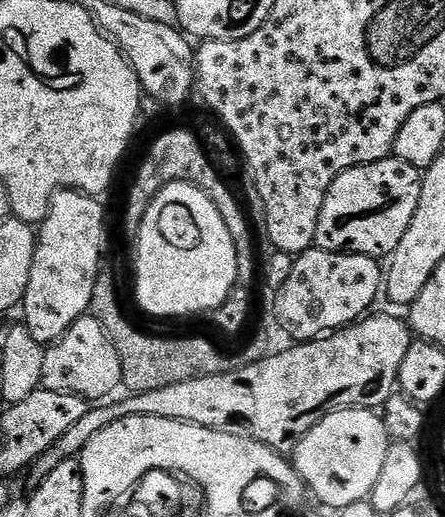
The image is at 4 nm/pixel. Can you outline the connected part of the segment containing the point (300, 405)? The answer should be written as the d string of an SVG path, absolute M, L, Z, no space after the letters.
M369 313L358 322L344 327L342 330L333 330L323 336L314 338L310 342L292 344L289 350L280 350L269 353L267 357L259 361L249 361L244 366L229 369L218 376L206 376L205 378L195 378L194 380L182 380L182 384L166 384L166 388L154 388L152 392L142 392L141 394L129 393L128 398L121 402L109 401L107 404L93 405L78 420L78 424L73 424L67 432L62 435L62 440L58 440L52 445L39 460L31 467L33 483L40 483L62 464L62 460L76 458L110 424L114 424L123 418L130 416L158 416L159 418L169 418L179 422L189 422L198 424L206 428L215 430L226 430L235 427L235 422L241 422L245 426L251 437L268 445L270 449L277 452L292 452L306 432L336 409L359 408L359 409L379 409L384 402L397 389L400 381L400 369L402 359L406 357L406 352L410 352L410 344L414 340L413 331L409 323L400 318L395 318L392 314Z

